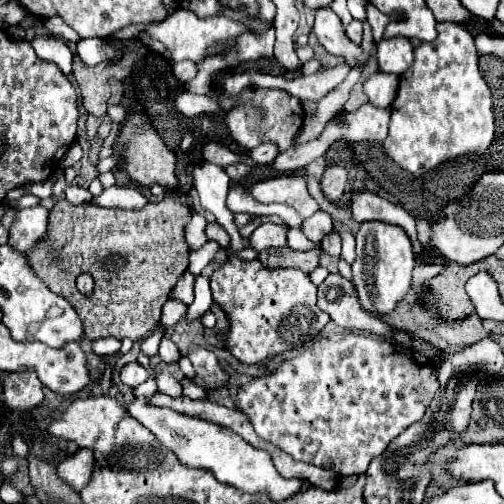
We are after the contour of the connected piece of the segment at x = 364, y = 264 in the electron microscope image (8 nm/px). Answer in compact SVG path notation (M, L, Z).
M362 222L358 226L356 260L352 264L352 274L354 274L354 286L358 290L358 298L360 298L360 304L364 310L368 310L374 316L392 312L410 288L410 278L412 278L414 266L416 266L416 260L414 260L412 242L410 242L410 238L406 238L406 232L400 226L390 226L388 222Z

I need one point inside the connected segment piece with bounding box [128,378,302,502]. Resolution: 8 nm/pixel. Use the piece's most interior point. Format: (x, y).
(203, 445)

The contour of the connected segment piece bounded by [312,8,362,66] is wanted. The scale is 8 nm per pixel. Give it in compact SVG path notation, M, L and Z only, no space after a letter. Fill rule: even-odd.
M318 8L316 10L316 20L312 32L316 34L318 42L330 52L330 54L340 54L350 60L350 66L354 66L358 60L362 60L360 46L352 44L346 34L342 32L340 18L330 10L330 8Z

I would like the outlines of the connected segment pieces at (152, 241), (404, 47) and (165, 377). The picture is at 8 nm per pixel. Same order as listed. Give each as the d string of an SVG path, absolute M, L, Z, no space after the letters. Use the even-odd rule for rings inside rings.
M166 196L162 202L152 204L148 202L140 210L126 210L126 208L100 208L94 204L80 204L72 206L64 198L54 204L50 210L48 222L48 238L40 242L34 252L28 254L28 262L38 278L56 294L64 296L84 324L84 336L88 340L100 338L130 338L132 342L146 338L160 324L160 308L168 300L172 288L176 286L178 278L188 268L188 244L184 240L184 228L192 218L192 210L172 198ZM80 274L92 274L96 286L90 296L82 296L76 288L76 278Z
M394 38L394 40L380 40L376 46L378 54L378 66L382 72L392 72L392 74L404 74L412 62L412 44L406 38Z
M160 372L160 374L154 374L156 380L158 380L158 390L162 394L168 394L172 398L178 398L182 396L182 384L176 382L168 372Z

